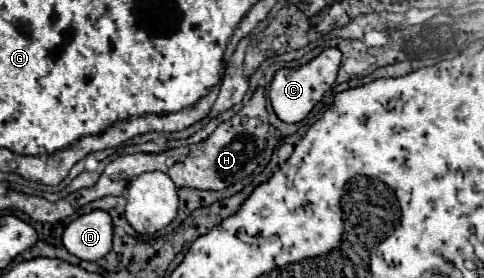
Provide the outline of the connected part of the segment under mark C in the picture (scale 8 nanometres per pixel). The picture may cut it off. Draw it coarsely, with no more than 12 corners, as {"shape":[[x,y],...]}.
{"shape":[[341,52],[281,68],[269,88],[277,118],[301,122],[333,86]]}

